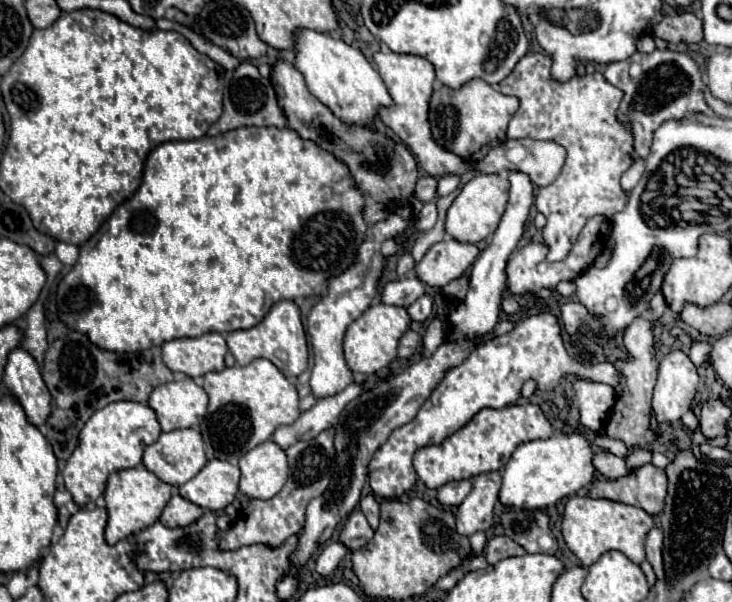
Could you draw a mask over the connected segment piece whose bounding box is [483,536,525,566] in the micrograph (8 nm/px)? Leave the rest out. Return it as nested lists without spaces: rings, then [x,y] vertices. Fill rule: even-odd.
[[[493,536],[493,538],[487,542],[483,554],[485,554],[489,566],[493,566],[495,562],[499,562],[499,560],[503,560],[503,558],[523,556],[525,550],[523,550],[519,544],[515,544],[511,538],[507,538],[507,536]]]

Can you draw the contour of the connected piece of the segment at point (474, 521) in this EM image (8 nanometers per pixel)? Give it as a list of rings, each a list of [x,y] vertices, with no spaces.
[[[487,472],[473,478],[473,490],[457,510],[457,532],[471,536],[479,530],[489,530],[493,522],[493,508],[501,490],[501,474]]]

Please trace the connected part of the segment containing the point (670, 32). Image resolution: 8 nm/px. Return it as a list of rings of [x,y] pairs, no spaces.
[[[673,12],[657,20],[651,28],[651,34],[663,38],[669,44],[697,44],[703,40],[703,22],[693,12]]]

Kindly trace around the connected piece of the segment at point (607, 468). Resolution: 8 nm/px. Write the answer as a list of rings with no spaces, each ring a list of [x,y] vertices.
[[[597,450],[595,458],[593,458],[593,464],[595,464],[595,468],[597,468],[603,476],[607,476],[607,478],[611,478],[611,480],[621,478],[621,476],[627,476],[627,474],[631,472],[631,470],[627,468],[627,464],[625,464],[625,458],[617,458],[617,456],[613,456],[611,452],[607,452],[607,450]]]

